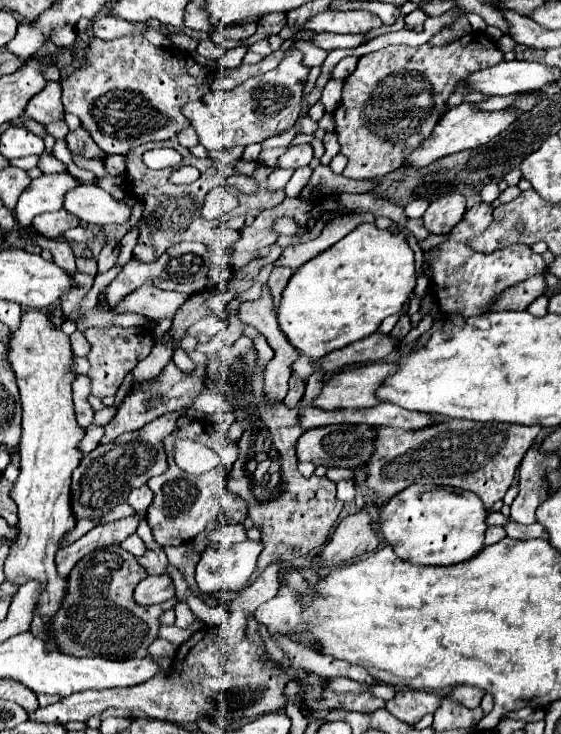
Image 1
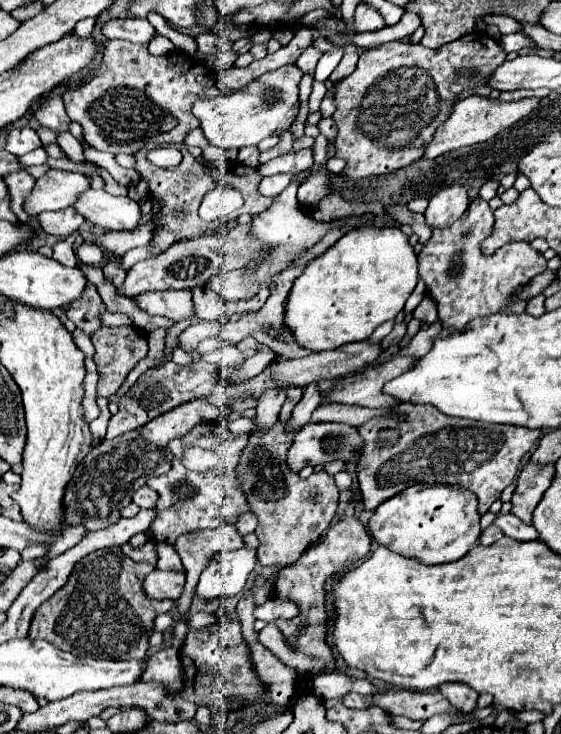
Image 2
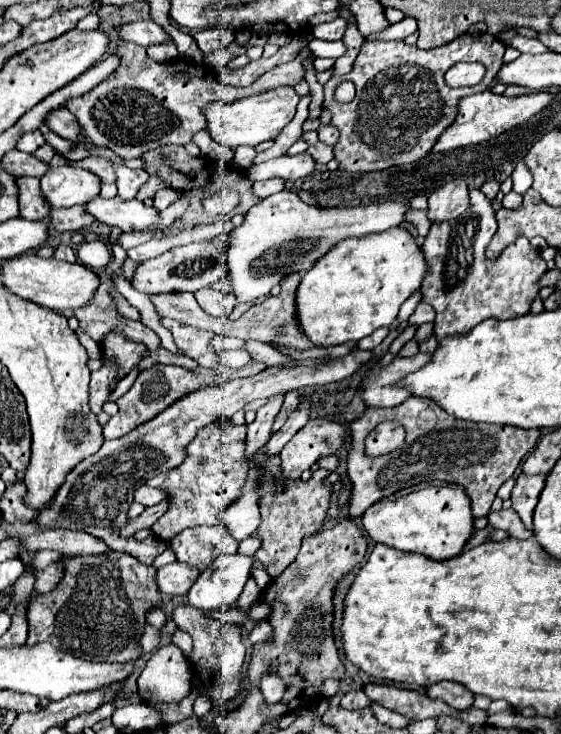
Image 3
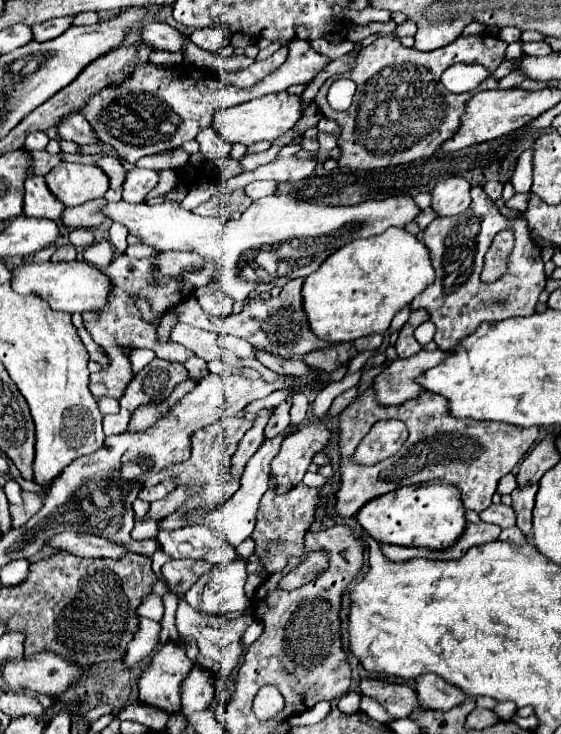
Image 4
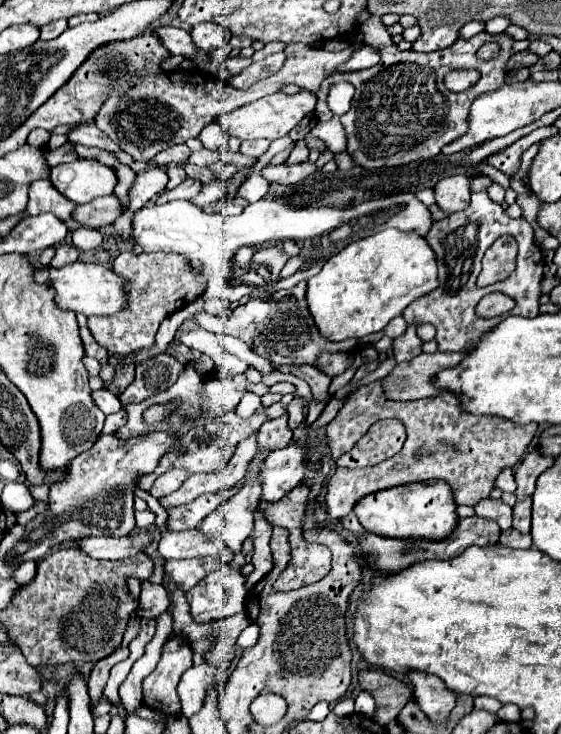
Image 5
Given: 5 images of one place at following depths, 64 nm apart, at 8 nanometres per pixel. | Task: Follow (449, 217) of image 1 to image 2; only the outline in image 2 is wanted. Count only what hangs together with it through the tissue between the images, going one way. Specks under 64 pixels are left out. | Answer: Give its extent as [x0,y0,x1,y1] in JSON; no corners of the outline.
[424,186,468,228]

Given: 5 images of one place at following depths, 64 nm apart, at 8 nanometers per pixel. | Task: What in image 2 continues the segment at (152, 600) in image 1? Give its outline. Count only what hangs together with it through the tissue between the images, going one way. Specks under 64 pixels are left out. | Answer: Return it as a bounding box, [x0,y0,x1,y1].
[144,570,186,600]

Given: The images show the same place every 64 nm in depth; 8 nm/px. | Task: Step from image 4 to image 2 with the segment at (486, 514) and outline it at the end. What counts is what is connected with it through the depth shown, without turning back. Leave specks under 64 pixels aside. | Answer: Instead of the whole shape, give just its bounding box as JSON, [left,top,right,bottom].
[494,514,538,540]

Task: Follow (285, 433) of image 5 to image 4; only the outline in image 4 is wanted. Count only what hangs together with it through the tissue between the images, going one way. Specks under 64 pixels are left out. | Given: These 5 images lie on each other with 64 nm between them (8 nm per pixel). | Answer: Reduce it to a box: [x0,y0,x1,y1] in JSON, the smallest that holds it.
[264,398,292,438]

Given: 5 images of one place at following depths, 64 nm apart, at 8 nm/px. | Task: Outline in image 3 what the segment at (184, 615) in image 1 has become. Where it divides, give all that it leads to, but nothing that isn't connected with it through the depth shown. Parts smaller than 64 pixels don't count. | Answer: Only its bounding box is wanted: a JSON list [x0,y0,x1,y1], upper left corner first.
[166,526,238,654]

